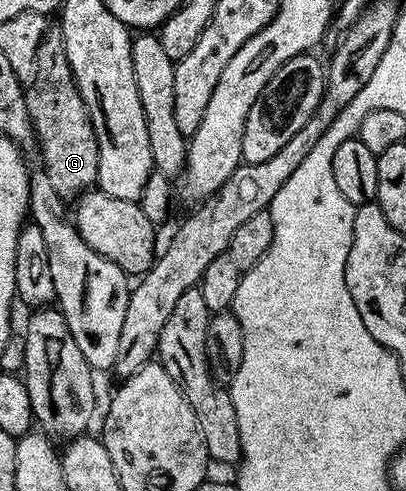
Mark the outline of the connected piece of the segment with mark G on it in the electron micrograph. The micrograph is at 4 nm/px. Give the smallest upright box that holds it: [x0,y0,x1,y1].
[26,29,99,200]

